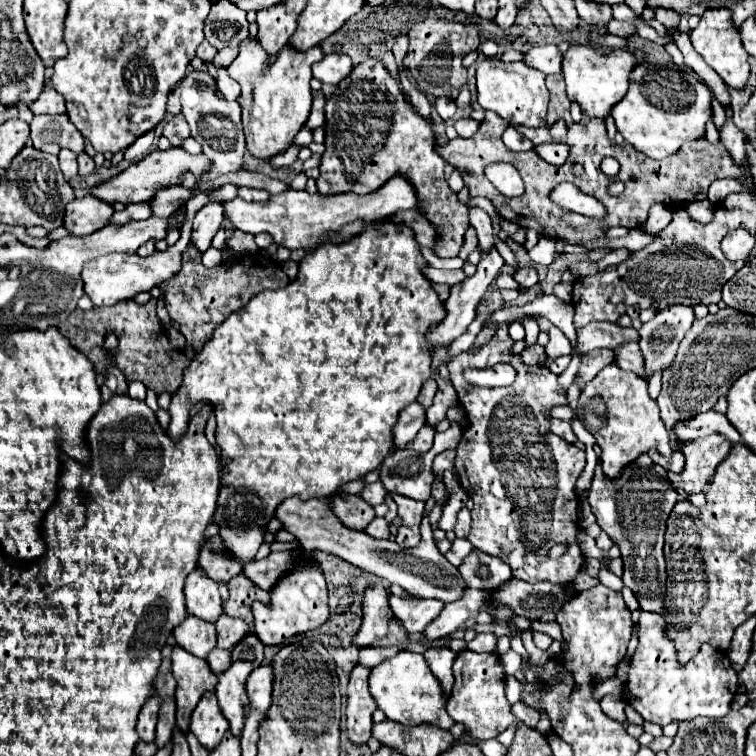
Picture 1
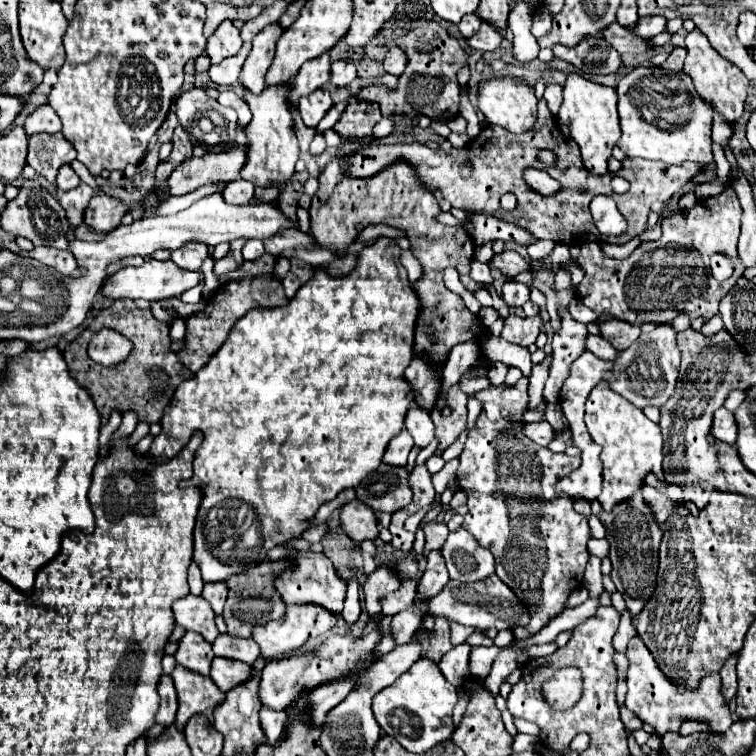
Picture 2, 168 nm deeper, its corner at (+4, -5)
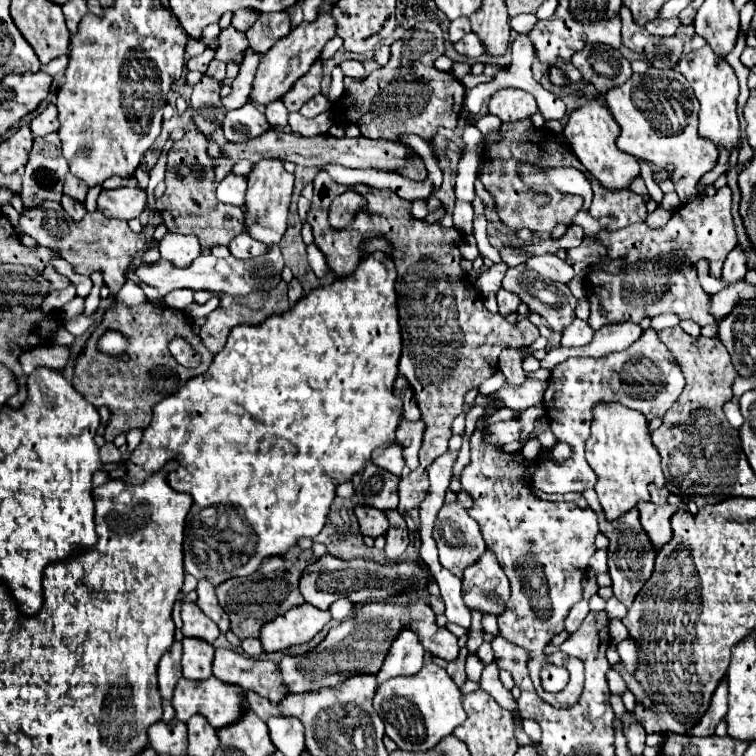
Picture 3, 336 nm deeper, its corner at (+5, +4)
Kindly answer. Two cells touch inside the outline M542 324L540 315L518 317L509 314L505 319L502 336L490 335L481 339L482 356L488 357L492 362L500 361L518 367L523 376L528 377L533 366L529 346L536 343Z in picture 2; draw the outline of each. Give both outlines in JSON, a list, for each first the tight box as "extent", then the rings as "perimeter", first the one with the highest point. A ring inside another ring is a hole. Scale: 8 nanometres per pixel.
[{"extent":[502,314,543,348],"perimeter":[[[509,314],[505,319],[505,327],[502,330],[502,338],[510,343],[529,348],[531,344],[536,343],[536,339],[540,334],[539,327],[543,324],[540,315],[533,317],[518,317]]]},{"extent":[481,335,533,377],"perimeter":[[[490,335],[481,339],[481,353],[492,362],[500,361],[518,367],[525,377],[530,375],[533,363],[529,348],[510,343],[502,336]]]}]

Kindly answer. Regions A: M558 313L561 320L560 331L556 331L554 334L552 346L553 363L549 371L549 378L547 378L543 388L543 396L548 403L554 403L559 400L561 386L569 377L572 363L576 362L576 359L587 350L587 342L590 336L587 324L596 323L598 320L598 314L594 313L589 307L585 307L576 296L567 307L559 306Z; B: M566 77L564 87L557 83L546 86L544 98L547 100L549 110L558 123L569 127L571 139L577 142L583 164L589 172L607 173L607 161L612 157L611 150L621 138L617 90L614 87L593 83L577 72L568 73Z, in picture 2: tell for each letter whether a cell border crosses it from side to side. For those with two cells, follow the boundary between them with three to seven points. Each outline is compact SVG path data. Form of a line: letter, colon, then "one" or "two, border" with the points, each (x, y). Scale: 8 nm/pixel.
A: two, border (567, 307), (568, 312), (576, 320), (586, 324)
B: two, border (562, 87), (560, 103), (557, 118)

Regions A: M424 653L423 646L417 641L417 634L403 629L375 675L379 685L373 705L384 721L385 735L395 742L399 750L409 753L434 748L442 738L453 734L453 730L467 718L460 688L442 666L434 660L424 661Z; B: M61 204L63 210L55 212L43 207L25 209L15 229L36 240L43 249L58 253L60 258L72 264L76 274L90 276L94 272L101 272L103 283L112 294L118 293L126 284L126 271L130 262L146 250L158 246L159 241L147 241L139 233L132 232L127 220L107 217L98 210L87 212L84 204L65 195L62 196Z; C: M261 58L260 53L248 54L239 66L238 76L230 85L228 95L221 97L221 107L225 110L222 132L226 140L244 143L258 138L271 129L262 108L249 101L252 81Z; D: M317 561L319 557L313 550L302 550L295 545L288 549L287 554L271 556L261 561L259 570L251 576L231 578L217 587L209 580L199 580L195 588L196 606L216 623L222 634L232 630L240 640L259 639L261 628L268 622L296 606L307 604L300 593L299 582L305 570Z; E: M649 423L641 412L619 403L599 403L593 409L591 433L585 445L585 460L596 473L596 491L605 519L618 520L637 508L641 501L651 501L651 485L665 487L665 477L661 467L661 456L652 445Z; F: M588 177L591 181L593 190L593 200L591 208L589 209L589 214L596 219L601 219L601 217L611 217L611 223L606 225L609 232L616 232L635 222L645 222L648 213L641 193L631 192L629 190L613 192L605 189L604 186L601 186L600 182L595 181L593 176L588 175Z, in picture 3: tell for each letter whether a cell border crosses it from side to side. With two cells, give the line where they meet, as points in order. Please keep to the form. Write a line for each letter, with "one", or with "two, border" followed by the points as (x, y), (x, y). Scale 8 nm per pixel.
A: two, border (425, 661), (417, 673), (406, 676), (394, 676), (379, 685)
B: two, border (63, 208), (74, 221), (80, 219), (86, 210)
C: two, border (249, 101), (246, 101), (239, 108), (225, 113)
D: two, border (216, 587), (214, 591), (215, 598), (228, 616), (230, 629)
E: one
F: one

